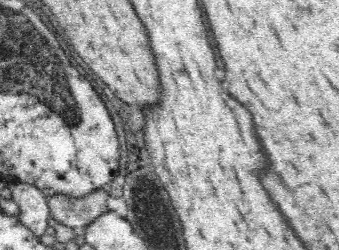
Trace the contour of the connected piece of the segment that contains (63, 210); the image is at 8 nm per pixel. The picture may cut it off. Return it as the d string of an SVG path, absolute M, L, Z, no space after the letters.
M99 187L82 197L55 193L48 198L50 216L69 226L77 232L82 232L101 213L107 212L107 188Z

